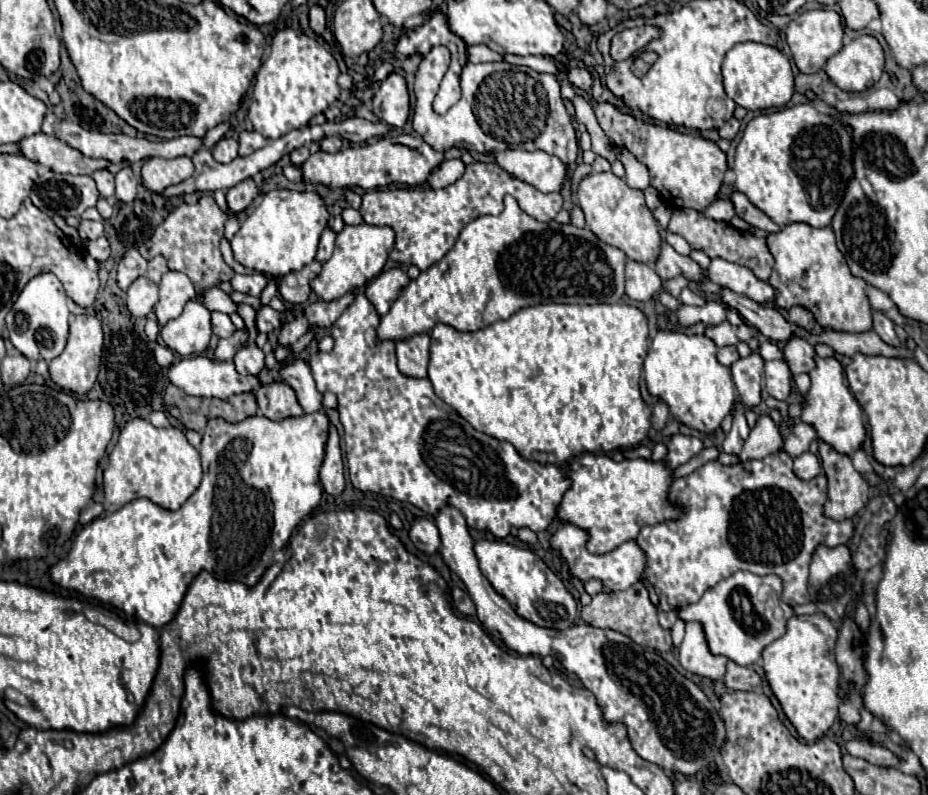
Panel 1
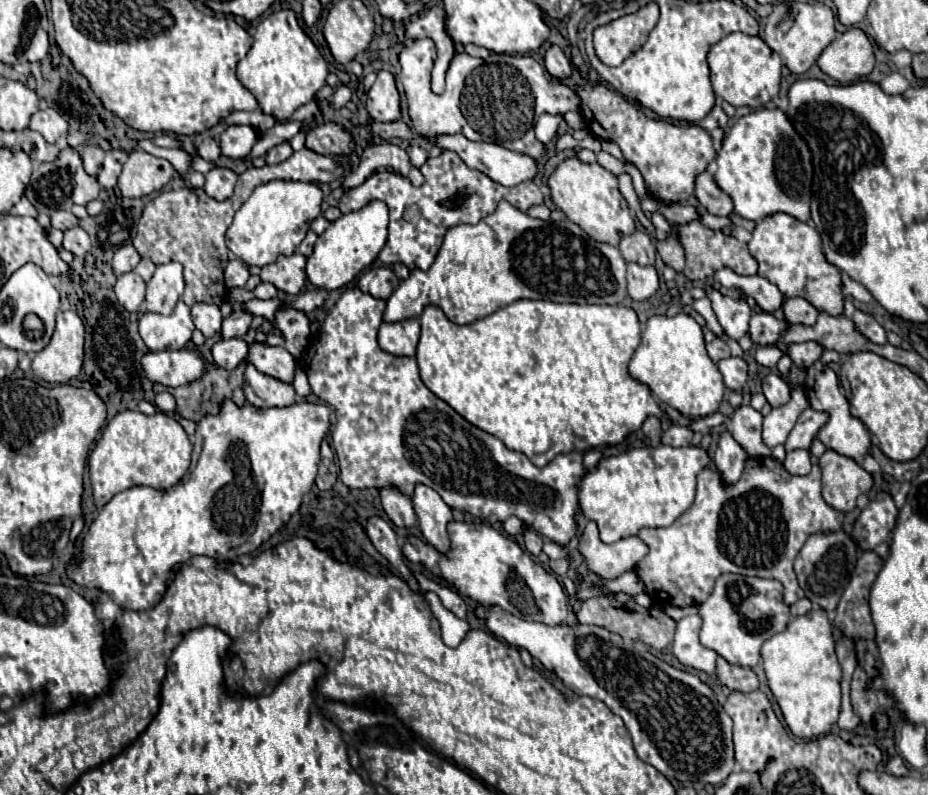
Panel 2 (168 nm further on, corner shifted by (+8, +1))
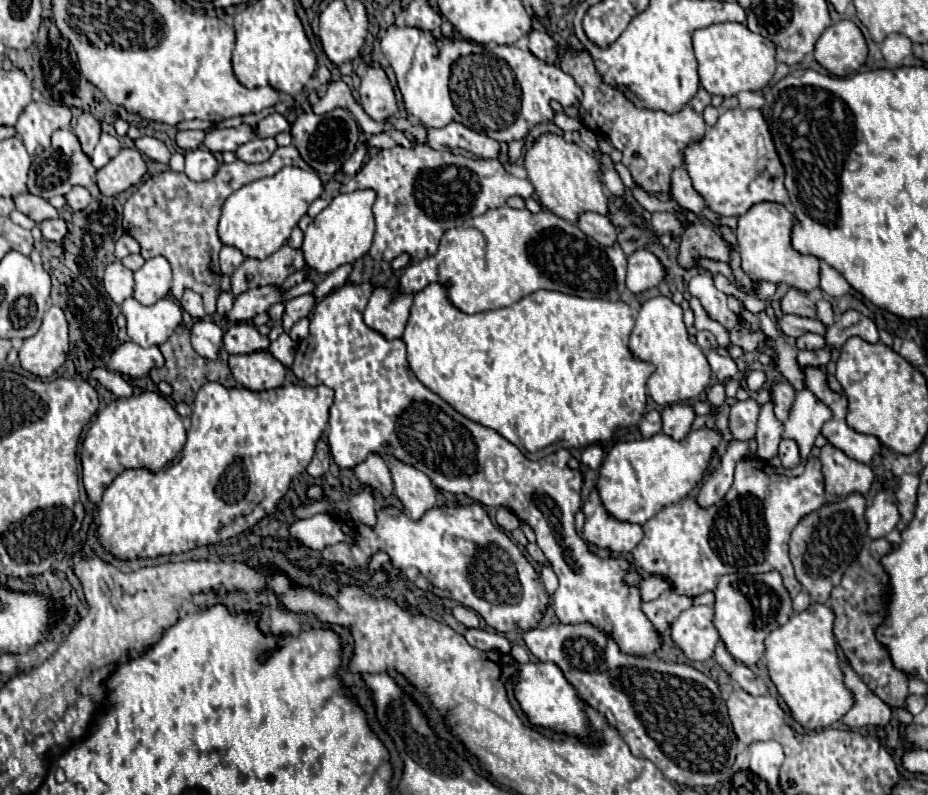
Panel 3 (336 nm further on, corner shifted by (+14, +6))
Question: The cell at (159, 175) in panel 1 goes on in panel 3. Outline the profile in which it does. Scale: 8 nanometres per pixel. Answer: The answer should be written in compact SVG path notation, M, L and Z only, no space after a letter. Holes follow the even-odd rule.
M123 148L105 168L97 170L97 184L105 196L117 196L139 184L147 174L147 164L137 148Z

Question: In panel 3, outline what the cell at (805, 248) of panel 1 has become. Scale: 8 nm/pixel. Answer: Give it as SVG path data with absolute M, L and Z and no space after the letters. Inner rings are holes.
M777 202L755 204L747 214L739 216L735 230L737 250L741 254L743 272L751 280L769 280L775 284L787 284L801 292L811 292L819 288L819 260L815 256L799 254L791 246L791 232L795 226L795 216Z

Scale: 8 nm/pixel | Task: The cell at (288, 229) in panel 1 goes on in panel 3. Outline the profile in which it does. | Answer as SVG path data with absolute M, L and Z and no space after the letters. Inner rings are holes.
M287 166L271 178L261 178L233 192L219 220L219 238L225 246L243 252L245 258L265 258L277 252L291 236L291 230L307 214L307 208L321 196L323 184L313 170Z

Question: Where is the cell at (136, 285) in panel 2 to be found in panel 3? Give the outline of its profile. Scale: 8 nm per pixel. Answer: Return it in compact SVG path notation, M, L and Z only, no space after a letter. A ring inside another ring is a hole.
M119 260L105 268L105 290L109 292L109 296L115 304L121 306L127 298L131 298L133 288L135 288L133 272L129 268L125 268Z

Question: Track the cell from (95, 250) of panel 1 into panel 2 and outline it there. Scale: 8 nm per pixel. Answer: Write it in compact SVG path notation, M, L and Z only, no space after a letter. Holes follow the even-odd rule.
M75 227L75 229L67 229L63 233L63 247L67 251L71 251L73 255L85 255L91 247L89 243L89 235L81 229L81 227Z

